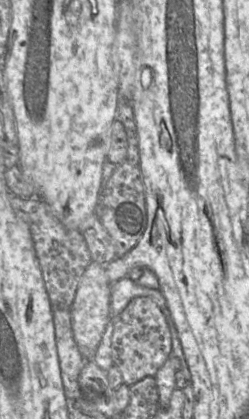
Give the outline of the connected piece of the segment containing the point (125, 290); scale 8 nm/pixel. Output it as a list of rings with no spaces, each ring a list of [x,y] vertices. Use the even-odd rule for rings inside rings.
[[[128,276],[111,284],[110,321],[115,322],[128,303],[135,297],[148,297],[152,299],[163,312],[169,326],[172,340],[172,355],[181,362],[181,371],[186,380],[186,386],[191,383],[191,373],[186,362],[178,334],[173,323],[166,300],[159,289],[143,287],[132,281]]]

